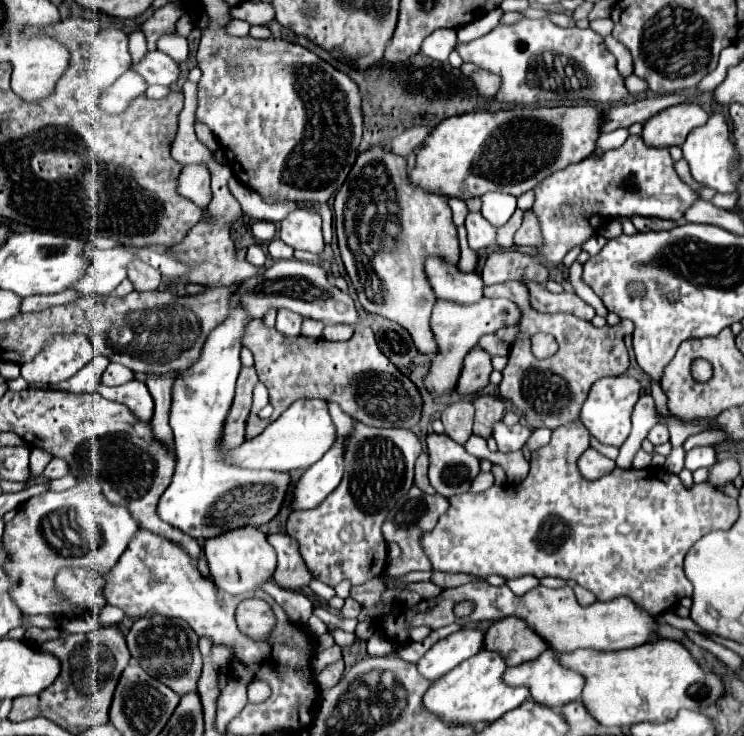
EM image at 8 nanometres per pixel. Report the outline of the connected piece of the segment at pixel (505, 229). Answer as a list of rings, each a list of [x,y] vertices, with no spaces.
[[[517,208],[515,214],[509,218],[509,222],[497,230],[495,242],[497,242],[499,246],[503,246],[503,248],[511,248],[511,246],[513,246],[513,234],[515,234],[517,228],[521,226],[521,218],[523,218],[523,210]]]

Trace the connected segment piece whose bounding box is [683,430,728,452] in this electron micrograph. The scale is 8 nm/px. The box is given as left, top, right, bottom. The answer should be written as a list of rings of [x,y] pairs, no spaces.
[[[707,430],[698,434],[691,435],[683,444],[686,452],[695,446],[713,446],[718,442],[724,441],[728,434],[723,431]]]

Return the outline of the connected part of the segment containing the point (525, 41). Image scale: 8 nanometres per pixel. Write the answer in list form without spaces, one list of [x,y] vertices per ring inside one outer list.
[[[521,20],[517,24],[497,24],[489,34],[457,44],[455,50],[463,58],[463,62],[471,62],[481,70],[493,72],[501,78],[501,88],[495,94],[495,100],[501,104],[523,104],[533,106],[541,102],[577,102],[587,100],[595,104],[615,104],[629,96],[623,76],[619,76],[615,68],[615,56],[603,44],[603,36],[593,32],[591,28],[561,28],[551,20]]]

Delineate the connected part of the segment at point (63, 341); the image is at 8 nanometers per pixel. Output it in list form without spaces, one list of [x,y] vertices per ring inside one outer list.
[[[55,336],[31,362],[21,364],[21,376],[29,384],[57,384],[79,372],[93,356],[85,336]]]

